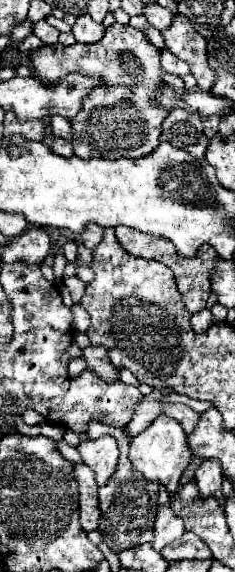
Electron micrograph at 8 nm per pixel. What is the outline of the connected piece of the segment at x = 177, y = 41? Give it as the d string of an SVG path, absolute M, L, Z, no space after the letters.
M174 16L172 24L162 30L166 48L180 60L190 64L192 76L198 82L198 88L208 90L214 84L214 72L208 66L206 58L206 40L194 30L186 16Z

